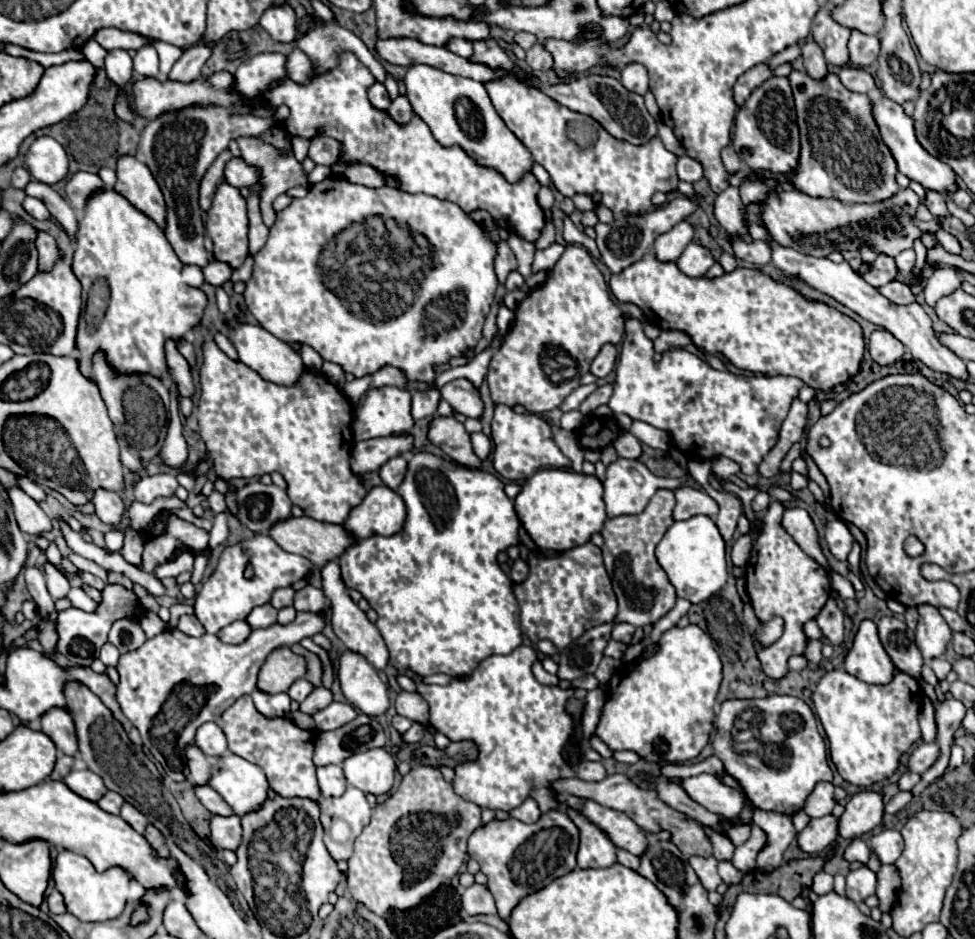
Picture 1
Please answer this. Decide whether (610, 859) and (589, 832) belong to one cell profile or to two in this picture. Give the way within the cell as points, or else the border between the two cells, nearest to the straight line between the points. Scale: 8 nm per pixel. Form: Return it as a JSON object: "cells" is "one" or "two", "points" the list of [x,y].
{"cells":"one","points":[[602,843]]}

